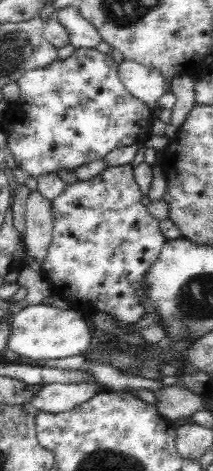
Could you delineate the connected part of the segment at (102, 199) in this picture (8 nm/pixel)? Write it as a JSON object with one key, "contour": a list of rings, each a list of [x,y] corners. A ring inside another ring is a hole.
{"contour":[[[125,164],[109,166],[98,178],[66,186],[66,190],[52,201],[54,228],[41,271],[53,287],[53,295],[66,297],[74,311],[82,315],[103,312],[115,317],[125,327],[137,322],[146,313],[141,302],[143,298],[137,296],[137,291],[167,239],[159,230],[160,221],[154,219],[147,206],[141,204],[142,194],[133,179],[131,164]]]}

